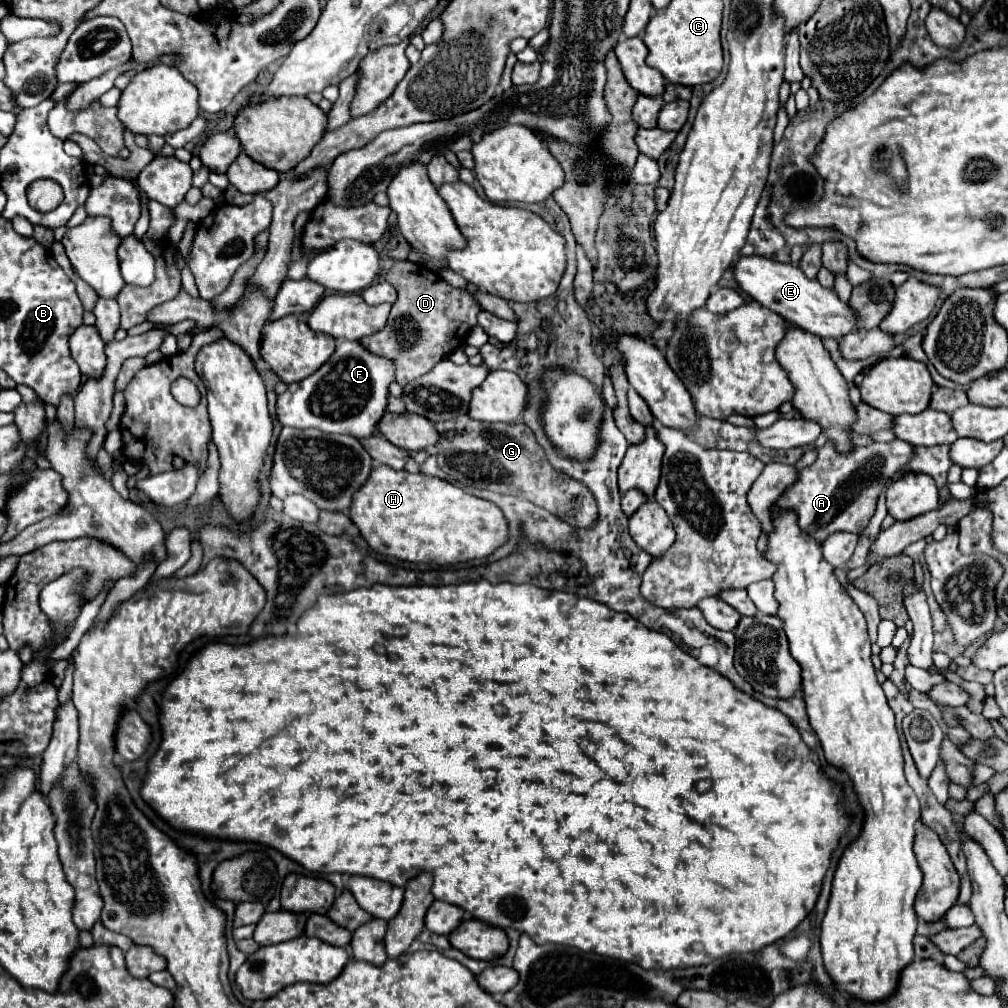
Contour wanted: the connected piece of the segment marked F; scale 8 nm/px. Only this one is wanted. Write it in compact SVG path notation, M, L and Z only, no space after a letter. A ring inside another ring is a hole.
M341 342L333 356L309 378L293 382L277 396L277 420L293 428L319 428L331 434L367 438L385 414L387 388L395 380L395 364L367 352L359 342Z

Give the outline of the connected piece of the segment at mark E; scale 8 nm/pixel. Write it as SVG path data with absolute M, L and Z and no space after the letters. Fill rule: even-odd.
M739 256L733 264L733 276L739 288L757 300L761 306L777 312L797 328L807 330L821 338L839 338L855 330L855 312L849 304L841 302L835 290L823 288L817 280L809 280L799 266L777 262L765 256Z

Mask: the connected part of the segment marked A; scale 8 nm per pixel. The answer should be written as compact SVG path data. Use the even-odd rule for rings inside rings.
M899 438L891 442L871 442L869 446L853 446L847 454L837 452L833 442L817 448L817 460L799 470L797 484L789 486L779 498L777 506L783 510L793 510L797 514L801 530L805 530L817 544L823 544L829 534L865 530L875 514L877 498L887 482L913 460L915 446L901 442Z

